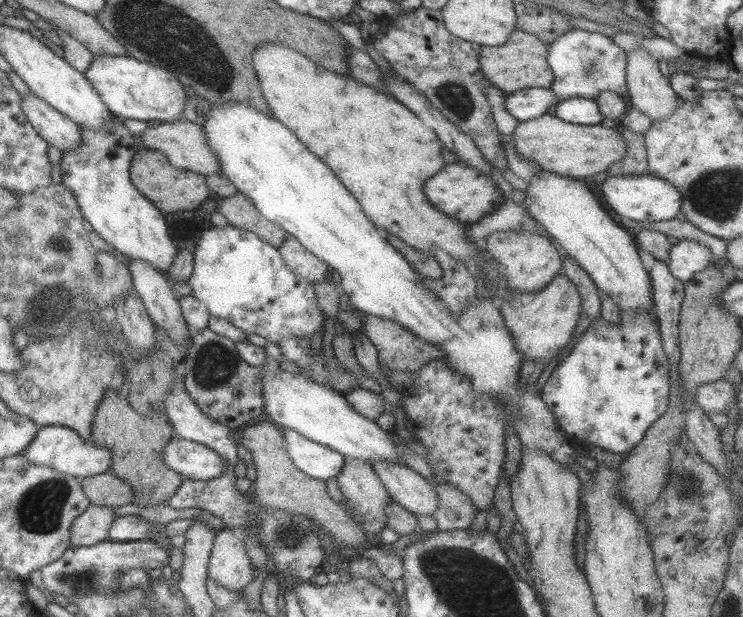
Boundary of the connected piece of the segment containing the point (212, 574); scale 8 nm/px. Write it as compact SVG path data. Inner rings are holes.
M229 528L219 529L208 558L209 578L236 593L254 579L255 570L240 535Z

